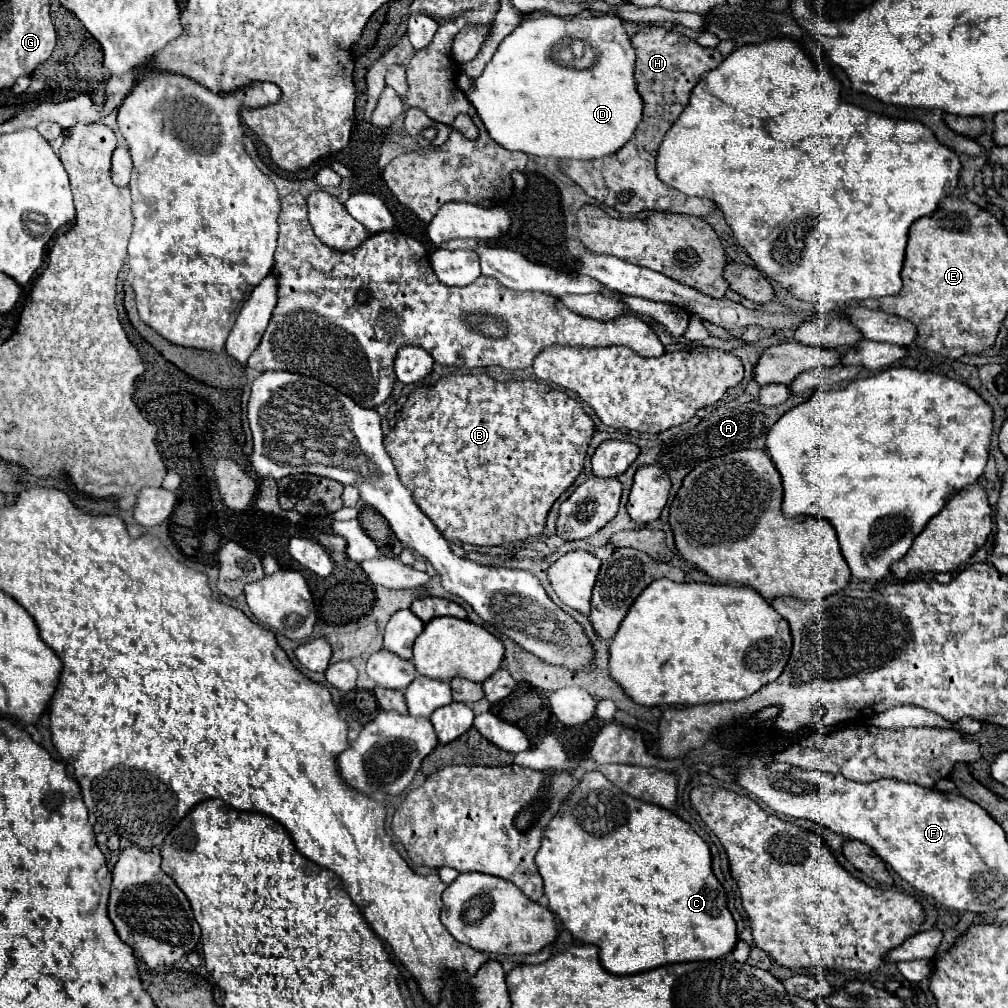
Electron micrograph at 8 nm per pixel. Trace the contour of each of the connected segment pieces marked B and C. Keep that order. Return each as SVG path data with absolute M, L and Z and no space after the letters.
M486 373L450 374L450 376L442 376L434 386L418 386L408 394L408 400L402 406L396 426L388 432L388 440L384 436L384 444L388 444L388 454L398 470L400 482L412 490L414 500L420 506L420 510L436 524L436 528L442 532L446 540L460 540L460 542L474 544L474 546L498 546L504 542L520 542L520 540L534 538L544 530L550 506L582 472L586 448L592 440L592 434L594 434L594 422L584 412L582 404L550 384L534 382L534 380L498 382Z
M596 770L588 772L562 804L536 854L550 910L560 916L572 936L600 948L600 962L612 974L638 974L664 964L716 960L734 950L736 922L710 864L708 844L688 822L672 810L628 796Z

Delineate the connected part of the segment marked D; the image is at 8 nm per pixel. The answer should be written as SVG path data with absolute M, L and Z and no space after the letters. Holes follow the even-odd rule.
M614 12L598 16L598 18L588 18L588 20L564 20L564 18L558 18L558 16L540 16L536 20L524 20L510 36L506 36L502 40L496 54L486 64L484 72L478 78L474 78L472 88L464 94L466 94L468 102L472 102L472 106L476 108L476 114L480 116L480 120L482 120L486 132L490 134L490 138L494 142L498 142L502 148L532 154L532 156L542 156L542 158L596 160L596 158L604 158L604 156L620 150L632 138L636 126L640 124L642 98L636 90L636 82L634 82L634 76L632 76L634 62L636 62L636 54L634 54L634 48L630 44L630 36L626 34L626 30L622 26L622 20ZM574 42L582 42L582 48L574 48Z

